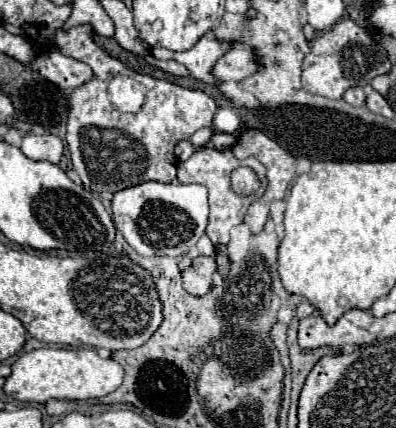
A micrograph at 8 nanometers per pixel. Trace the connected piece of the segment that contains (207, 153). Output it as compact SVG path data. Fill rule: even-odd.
M201 148L191 154L189 160L181 162L177 166L177 180L179 182L197 182L203 184L209 190L209 224L207 224L207 236L213 244L229 244L229 230L243 222L243 216L247 212L247 206L253 202L253 196L239 196L231 190L231 172L239 166L249 166L259 182L261 188L267 186L265 180L265 168L257 158L245 158L237 160L231 150L215 150L215 148Z

